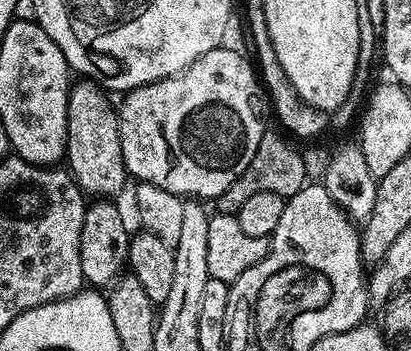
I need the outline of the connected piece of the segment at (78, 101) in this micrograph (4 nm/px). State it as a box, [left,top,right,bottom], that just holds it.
[65,78,127,198]

